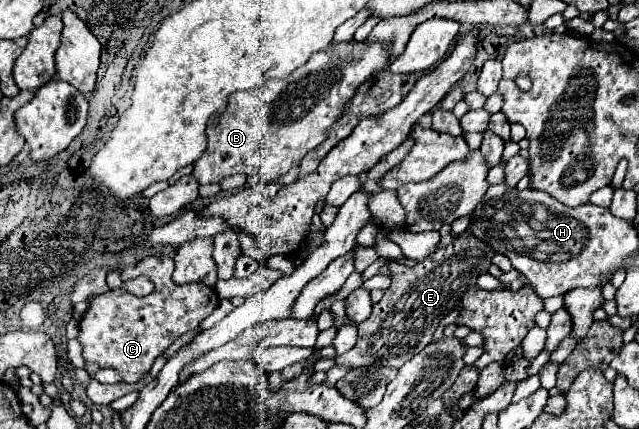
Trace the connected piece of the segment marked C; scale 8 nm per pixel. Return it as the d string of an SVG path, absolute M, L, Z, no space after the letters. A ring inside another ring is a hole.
M147 256L135 266L121 272L121 280L133 280L137 276L147 276L153 282L153 292L149 296L133 296L123 288L115 288L91 302L89 312L79 322L81 334L79 342L83 346L83 356L87 362L95 362L101 368L115 368L125 382L137 382L147 374L157 356L163 354L181 334L195 330L217 306L219 296L213 288L195 284L175 284L171 280L171 258L169 256Z

